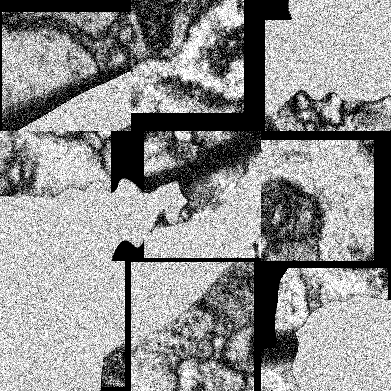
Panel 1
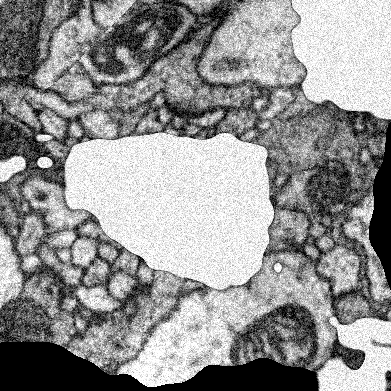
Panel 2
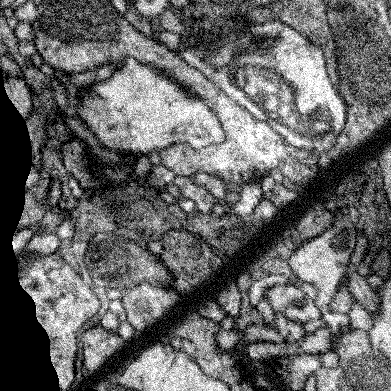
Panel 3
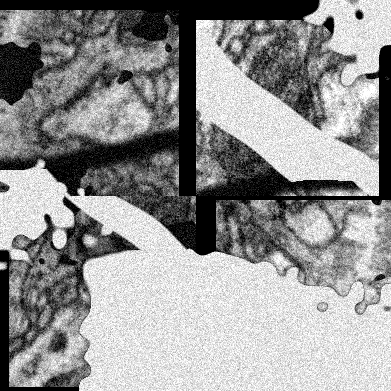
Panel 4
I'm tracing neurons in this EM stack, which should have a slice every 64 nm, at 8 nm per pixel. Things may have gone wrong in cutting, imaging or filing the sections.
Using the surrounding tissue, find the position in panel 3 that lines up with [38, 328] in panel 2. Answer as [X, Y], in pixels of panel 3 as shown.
[354, 383]

